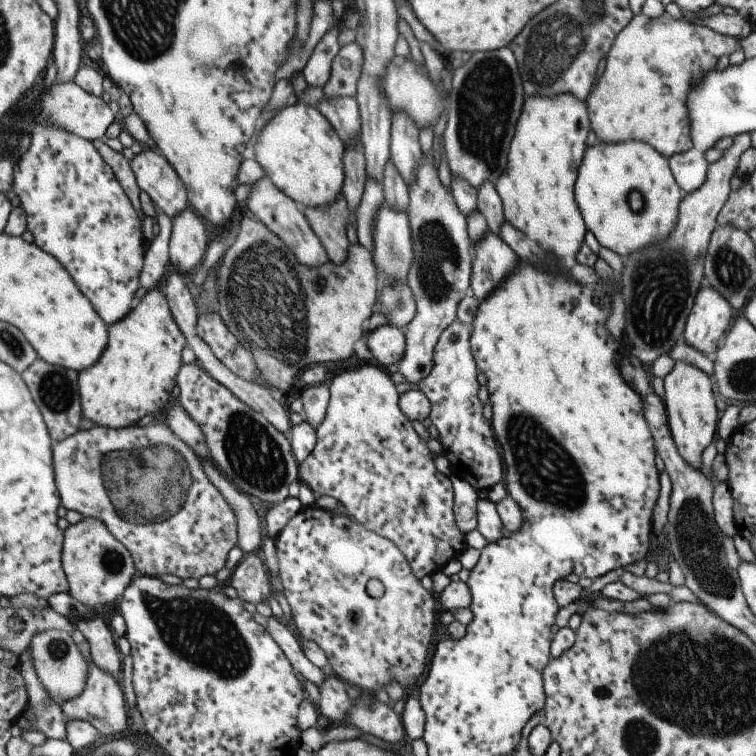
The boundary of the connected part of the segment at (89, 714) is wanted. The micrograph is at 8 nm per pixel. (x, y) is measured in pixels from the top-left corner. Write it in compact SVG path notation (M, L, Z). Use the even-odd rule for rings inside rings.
M77 629L74 632L71 631L70 637L73 639L75 646L79 648L79 652L83 654L83 658L87 660L89 666L87 666L83 690L75 698L65 700L60 709L63 711L66 720L83 720L83 722L89 723L100 735L106 738L121 738L124 733L129 733L130 730L127 728L127 705L117 680L111 678L111 674L107 674L105 670L101 670L101 668L97 668L93 664L89 644L87 644L87 640L83 638L81 632Z

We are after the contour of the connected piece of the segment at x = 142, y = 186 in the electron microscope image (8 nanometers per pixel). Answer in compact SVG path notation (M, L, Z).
M153 146L143 147L128 163L138 188L167 218L173 218L188 207L185 188L179 176Z

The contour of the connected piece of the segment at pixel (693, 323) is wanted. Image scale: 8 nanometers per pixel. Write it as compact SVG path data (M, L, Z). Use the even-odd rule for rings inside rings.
M703 284L693 298L681 338L700 353L715 352L732 318L729 302Z

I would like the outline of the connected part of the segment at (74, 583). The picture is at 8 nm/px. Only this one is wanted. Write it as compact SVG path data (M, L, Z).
M83 516L80 521L75 524L69 524L63 530L60 564L68 582L67 592L70 594L70 597L75 603L81 603L83 606L89 606L89 608L115 602L123 594L123 590L127 588L127 584L131 582L133 572L135 572L135 567L129 552L127 552L127 548L109 534L109 530L105 528L105 524L101 520L91 518L91 516Z

